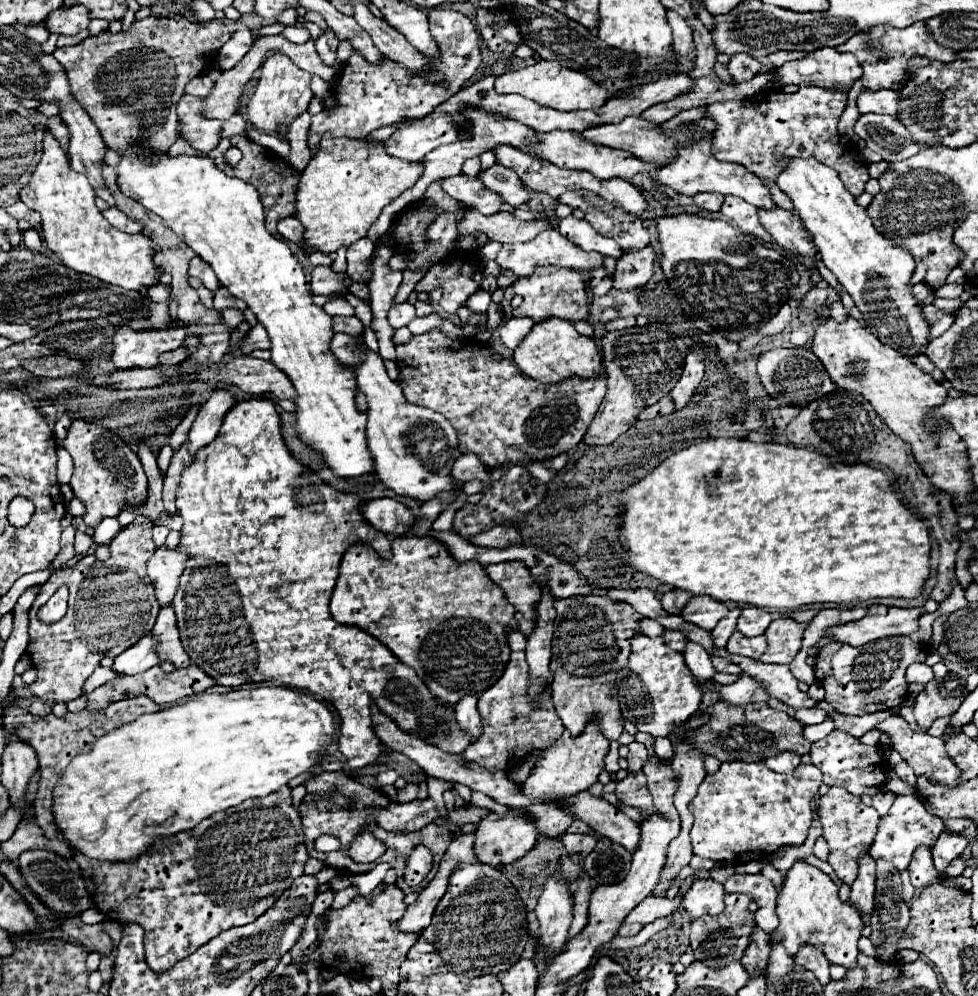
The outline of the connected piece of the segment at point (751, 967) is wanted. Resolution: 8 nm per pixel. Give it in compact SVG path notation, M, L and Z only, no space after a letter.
M754 928L752 934L754 944L748 946L746 954L742 956L742 966L748 970L748 974L754 974L754 970L762 970L766 976L766 962L770 960L770 946L768 946L768 934L764 930Z

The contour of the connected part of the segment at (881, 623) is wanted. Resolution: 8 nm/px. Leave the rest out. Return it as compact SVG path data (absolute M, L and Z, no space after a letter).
M870 606L862 620L832 626L824 636L832 642L862 646L886 636L910 636L918 630L918 618L920 608Z

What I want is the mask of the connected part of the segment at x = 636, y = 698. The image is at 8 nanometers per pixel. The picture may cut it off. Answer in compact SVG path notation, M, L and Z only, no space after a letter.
M638 634L634 638L632 654L624 678L616 682L622 716L632 722L640 732L648 732L654 738L672 734L674 726L686 722L698 708L702 700L702 690L696 678L690 674L680 652L670 650L662 638L648 638Z

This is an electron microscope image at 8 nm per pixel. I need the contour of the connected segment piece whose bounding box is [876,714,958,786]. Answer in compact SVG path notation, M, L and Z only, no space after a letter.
M898 714L888 716L884 722L876 724L876 728L882 734L888 734L892 748L908 762L910 768L914 768L916 776L928 776L930 780L946 784L946 786L956 786L958 784L958 768L948 758L948 754L944 750L944 740L942 738L934 738L930 734L916 734L916 732L912 732L910 726L908 726L908 722L902 716L898 716Z

